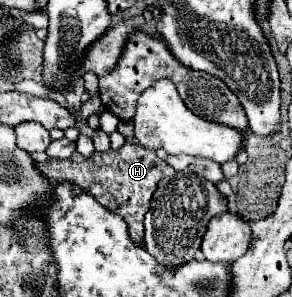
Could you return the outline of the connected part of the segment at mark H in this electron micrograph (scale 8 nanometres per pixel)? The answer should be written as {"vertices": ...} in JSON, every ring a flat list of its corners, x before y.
{"vertices":[[125,144,117,152,115,150,109,150,105,154,95,152,89,160,75,152,67,160,51,158,49,162,37,164,37,166,51,180,57,180,57,182,67,180,67,182,73,182,73,184,81,186,83,190,91,192,99,204,103,204,107,210,119,214,129,224,129,234,139,244,143,242,143,216,149,210,149,200,157,188,157,182,161,178,175,174,175,170,165,160,161,160,153,150,147,150,139,144]]}

